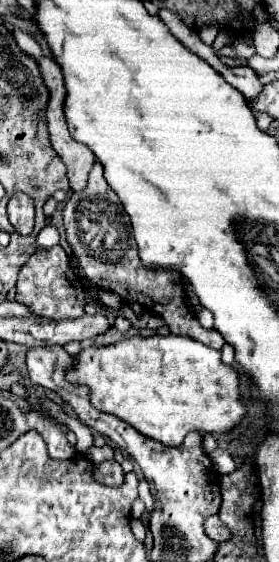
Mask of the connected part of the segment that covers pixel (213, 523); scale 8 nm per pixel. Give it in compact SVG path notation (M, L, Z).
M213 515L213 517L209 517L209 519L205 519L205 533L213 539L213 541L227 541L231 535L229 535L229 531L221 525L221 521L219 521L219 517L217 515Z

